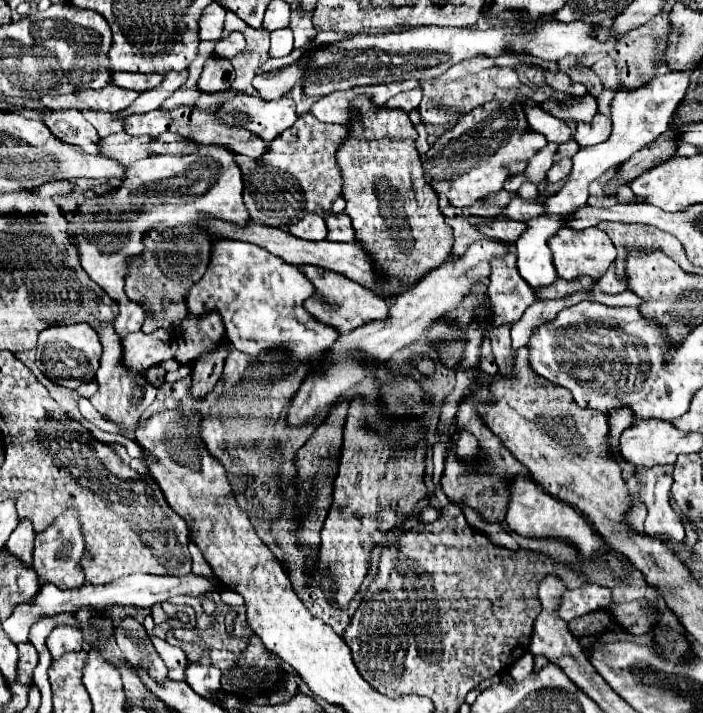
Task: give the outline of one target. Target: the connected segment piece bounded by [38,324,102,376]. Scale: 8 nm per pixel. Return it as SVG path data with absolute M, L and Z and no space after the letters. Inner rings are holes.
M72 324L72 326L52 326L40 332L38 350L46 350L56 342L66 342L70 348L82 350L86 356L86 374L94 376L98 368L98 360L102 354L102 346L98 342L96 332L88 324Z

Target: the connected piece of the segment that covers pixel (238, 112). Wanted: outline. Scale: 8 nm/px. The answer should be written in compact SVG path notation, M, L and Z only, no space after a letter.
M236 92L236 96L222 108L218 108L216 116L228 124L244 127L264 142L278 138L298 118L292 98L264 102L258 96L246 96L240 92Z

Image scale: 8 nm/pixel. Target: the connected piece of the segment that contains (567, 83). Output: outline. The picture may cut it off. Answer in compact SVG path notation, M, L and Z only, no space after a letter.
M546 72L546 84L554 88L556 92L566 92L566 94L576 94L576 96L586 96L586 86L574 84L564 72Z

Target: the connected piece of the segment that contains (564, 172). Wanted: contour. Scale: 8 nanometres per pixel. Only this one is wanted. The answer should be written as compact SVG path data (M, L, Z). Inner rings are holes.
M562 158L560 162L556 162L556 164L548 170L546 180L552 182L552 184L554 184L554 182L562 182L562 180L568 178L571 168L572 160L570 160L570 158Z

